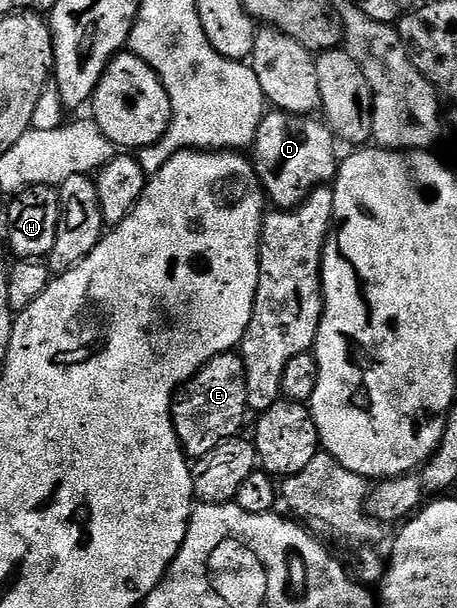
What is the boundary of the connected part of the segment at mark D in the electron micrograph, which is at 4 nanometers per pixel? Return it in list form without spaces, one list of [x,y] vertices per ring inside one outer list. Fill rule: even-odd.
[[[273,109],[265,113],[256,129],[256,138],[250,147],[250,170],[256,173],[262,189],[268,193],[277,211],[301,206],[309,194],[331,183],[336,176],[338,157],[332,151],[334,139],[328,127],[311,117],[284,114]]]

